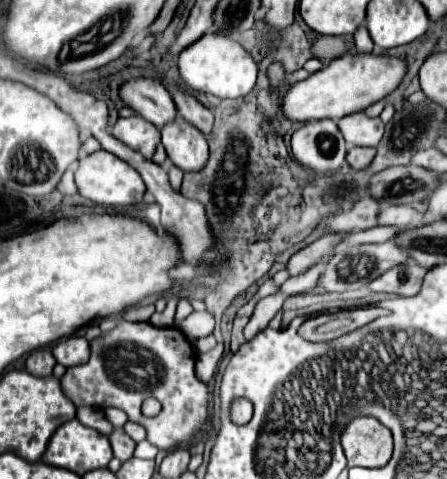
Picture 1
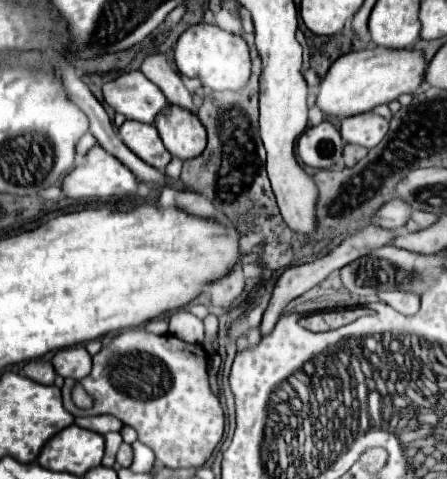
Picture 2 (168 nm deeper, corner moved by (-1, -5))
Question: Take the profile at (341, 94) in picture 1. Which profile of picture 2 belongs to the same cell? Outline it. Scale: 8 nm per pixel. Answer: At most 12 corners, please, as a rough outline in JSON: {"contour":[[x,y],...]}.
{"contour":[[367,48],[337,58],[315,106],[355,116],[423,82],[417,50]]}

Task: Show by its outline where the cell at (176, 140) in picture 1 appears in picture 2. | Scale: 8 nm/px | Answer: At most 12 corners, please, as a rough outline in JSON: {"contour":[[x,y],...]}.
{"contour":[[177,106],[157,116],[165,148],[179,160],[207,146],[199,118]]}

